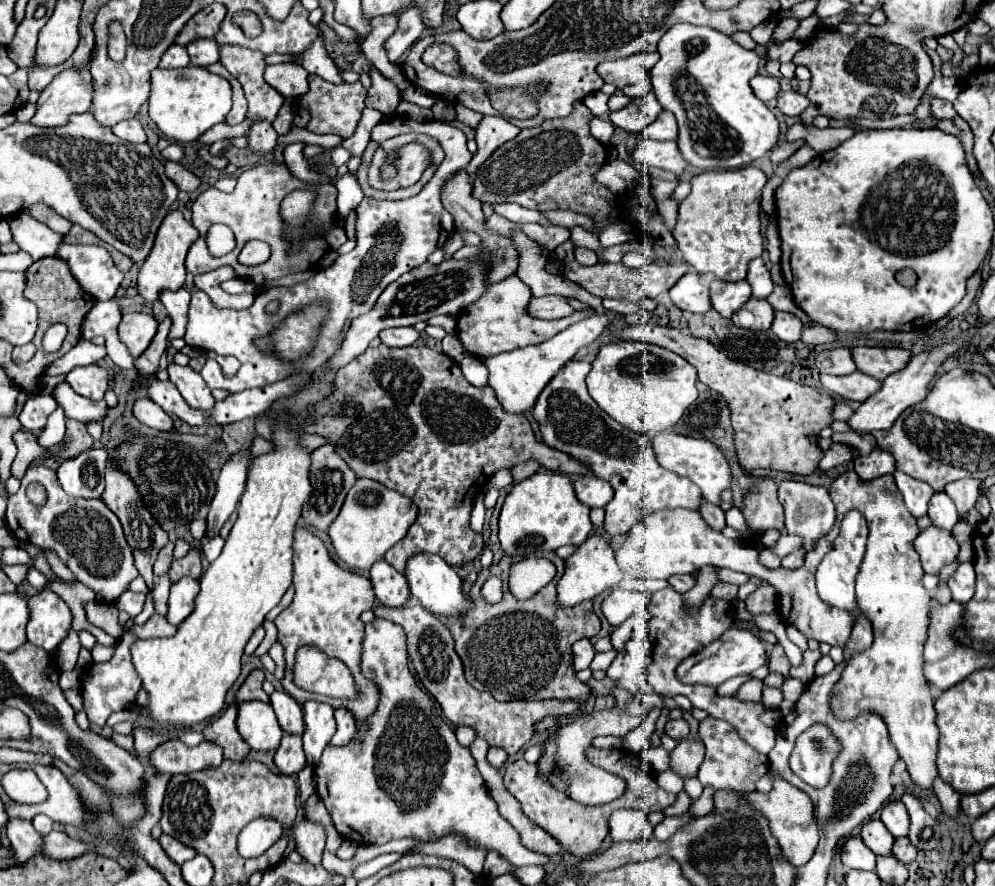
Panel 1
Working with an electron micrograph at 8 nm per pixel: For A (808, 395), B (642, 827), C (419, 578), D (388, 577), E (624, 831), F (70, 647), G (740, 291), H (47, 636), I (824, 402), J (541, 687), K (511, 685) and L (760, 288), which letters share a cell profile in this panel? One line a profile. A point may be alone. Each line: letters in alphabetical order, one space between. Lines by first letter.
A I
B E
C
D
F
G
H
J K
L

